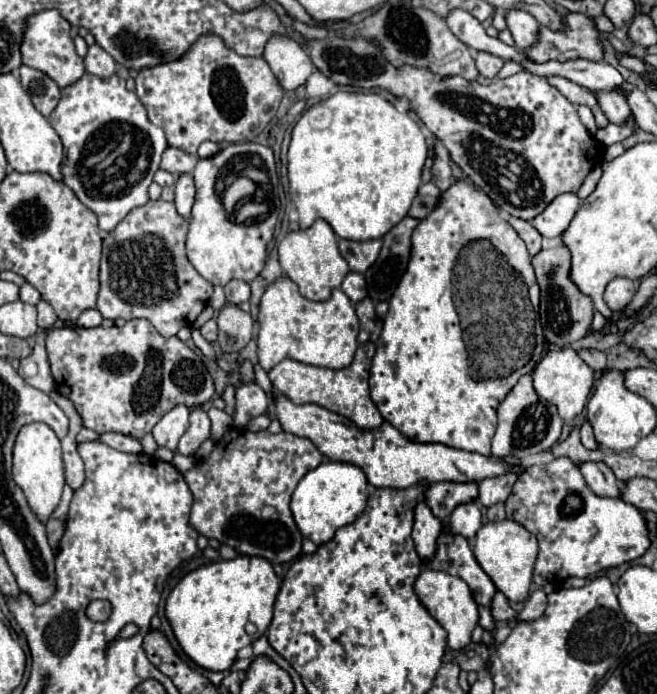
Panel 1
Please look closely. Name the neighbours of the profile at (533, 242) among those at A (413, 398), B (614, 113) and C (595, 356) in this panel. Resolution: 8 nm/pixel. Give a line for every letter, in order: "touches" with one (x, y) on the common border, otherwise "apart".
A: touches (518, 235)
B: apart
C: apart

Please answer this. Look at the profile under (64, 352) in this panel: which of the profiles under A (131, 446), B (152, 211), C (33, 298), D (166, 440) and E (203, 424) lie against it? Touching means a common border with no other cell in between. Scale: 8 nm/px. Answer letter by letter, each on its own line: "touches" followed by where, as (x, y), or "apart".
A: touches (132, 436)
B: touches (152, 326)
C: apart
D: touches (168, 411)
E: touches (197, 406)

